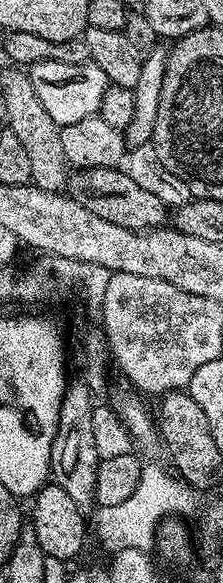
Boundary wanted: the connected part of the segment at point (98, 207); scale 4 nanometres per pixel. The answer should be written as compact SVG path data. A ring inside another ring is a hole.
M100 167L99 169L77 169L68 176L67 194L70 199L79 201L95 217L103 217L103 221L113 221L132 231L152 231L166 226L167 208L155 193L143 189L131 181L128 170L116 167ZM166 214L166 215L165 215Z

